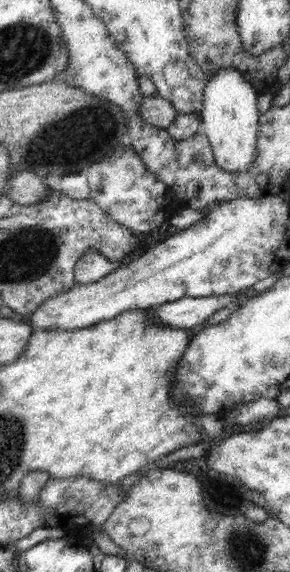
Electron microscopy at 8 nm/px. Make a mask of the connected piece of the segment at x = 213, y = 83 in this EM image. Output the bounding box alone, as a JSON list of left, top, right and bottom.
[200,68,260,172]

